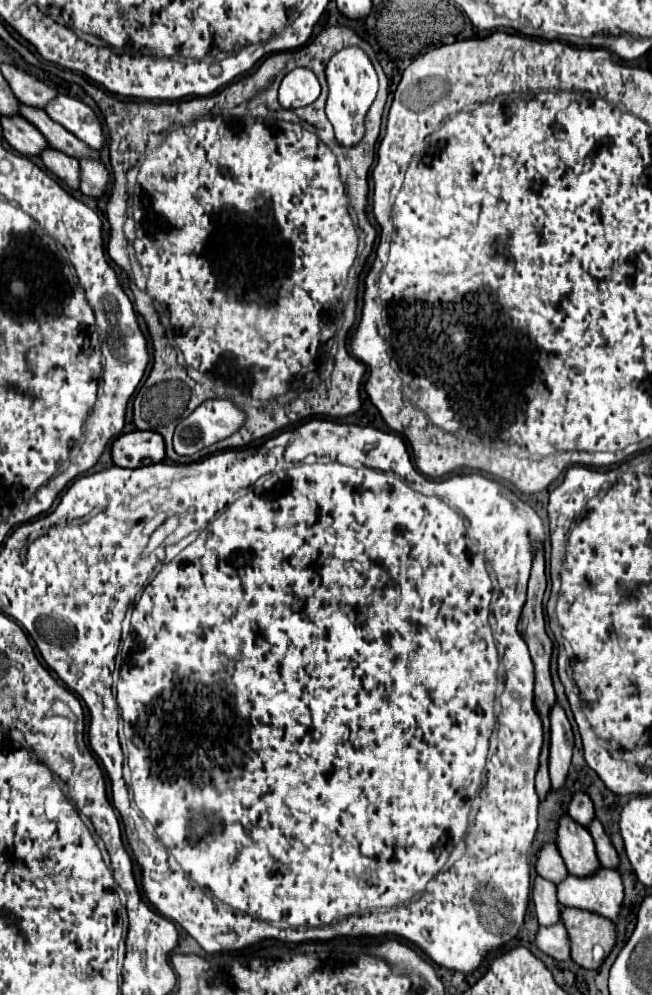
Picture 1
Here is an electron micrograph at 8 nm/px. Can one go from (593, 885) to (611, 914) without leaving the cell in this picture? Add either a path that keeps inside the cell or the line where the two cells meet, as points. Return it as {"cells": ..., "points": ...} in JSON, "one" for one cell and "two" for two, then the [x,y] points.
{"cells":"one","points":[[604,899]]}

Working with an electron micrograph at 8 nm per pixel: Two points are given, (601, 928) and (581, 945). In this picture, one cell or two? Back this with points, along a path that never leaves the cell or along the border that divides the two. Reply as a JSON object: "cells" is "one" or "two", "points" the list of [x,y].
{"cells":"one","points":[[589,936]]}

